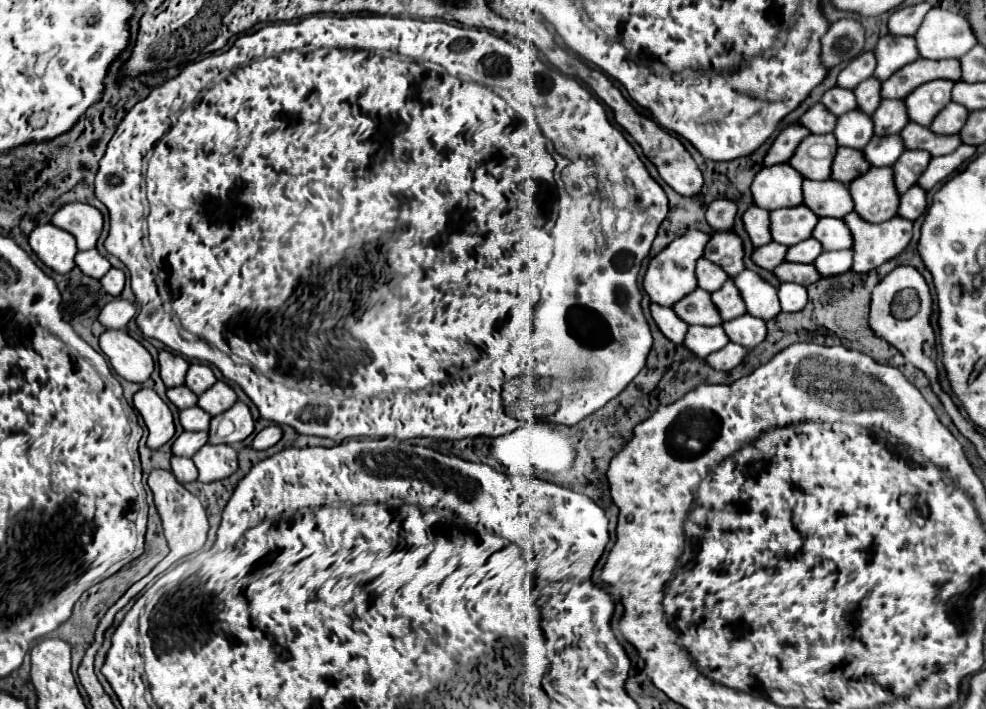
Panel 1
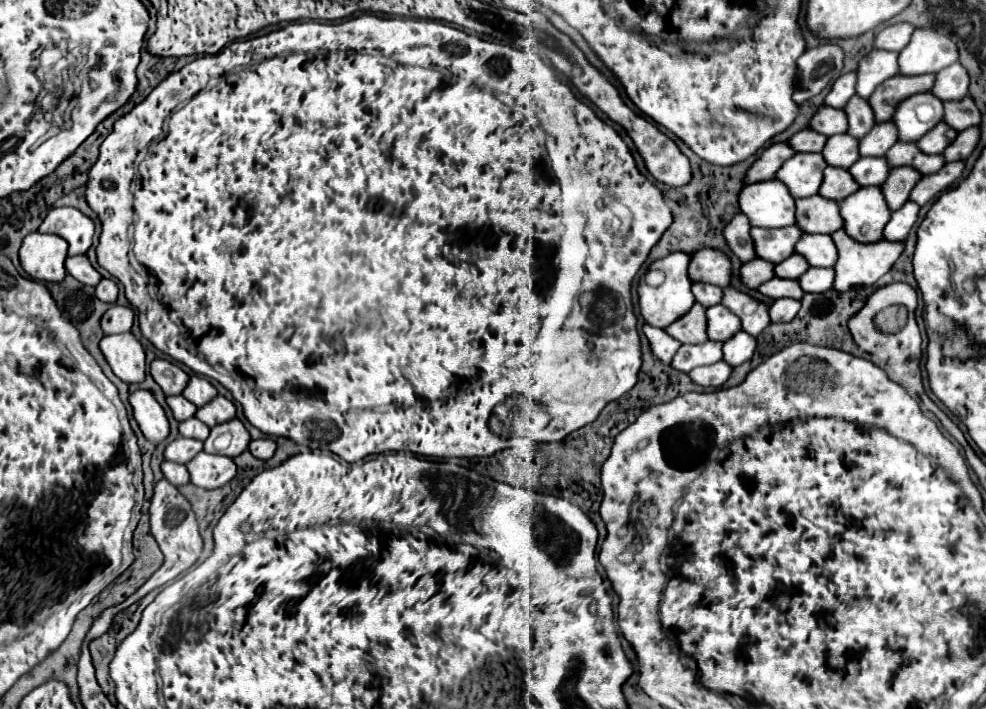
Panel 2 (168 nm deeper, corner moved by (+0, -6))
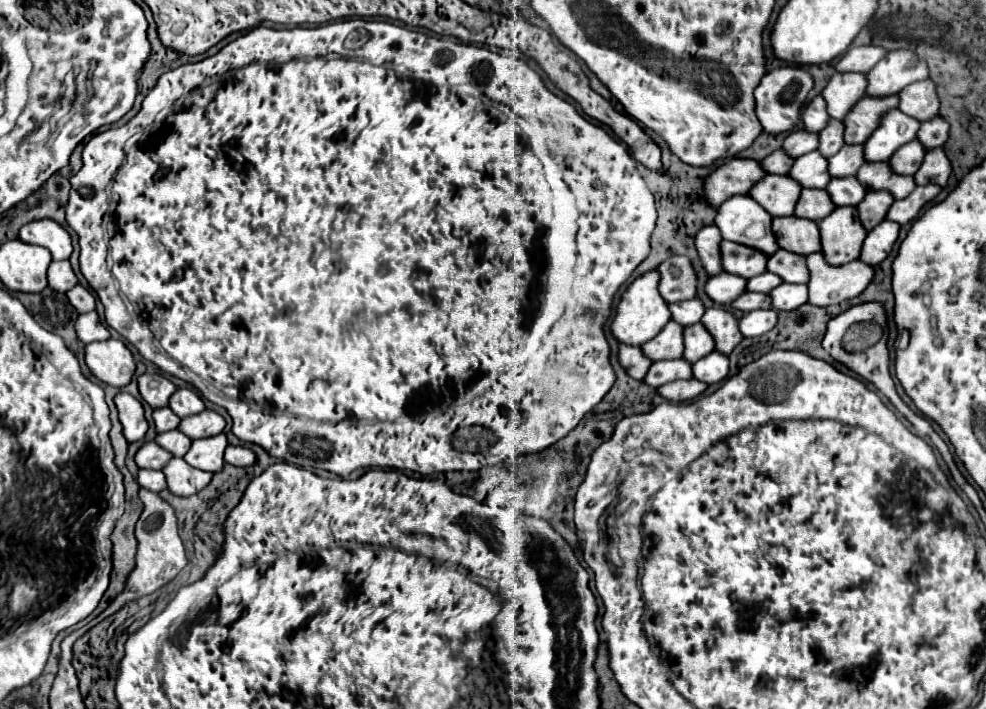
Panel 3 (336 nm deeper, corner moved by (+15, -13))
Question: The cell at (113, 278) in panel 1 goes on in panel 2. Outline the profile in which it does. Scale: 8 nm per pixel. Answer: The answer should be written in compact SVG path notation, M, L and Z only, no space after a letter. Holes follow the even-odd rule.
M102 279L98 285L96 285L96 297L104 303L114 303L116 301L116 295L118 295L118 287L114 281L110 279Z

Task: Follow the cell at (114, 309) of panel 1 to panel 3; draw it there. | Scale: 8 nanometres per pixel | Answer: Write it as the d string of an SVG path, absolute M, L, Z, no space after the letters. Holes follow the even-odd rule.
M87 312L87 314L81 314L77 318L77 334L79 338L89 344L89 342L95 342L95 340L109 340L111 334L109 334L109 328L99 320L97 312Z

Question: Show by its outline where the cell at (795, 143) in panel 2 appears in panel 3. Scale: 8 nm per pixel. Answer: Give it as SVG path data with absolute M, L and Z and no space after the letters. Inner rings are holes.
M775 150L773 154L769 154L761 166L765 168L765 172L771 172L771 174L787 174L789 172L789 166L793 166L793 158L789 158L785 154L785 150Z

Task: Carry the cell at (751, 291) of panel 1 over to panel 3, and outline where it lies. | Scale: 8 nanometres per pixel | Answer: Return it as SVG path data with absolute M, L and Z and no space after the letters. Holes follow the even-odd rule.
M709 308L703 314L701 322L715 338L715 344L717 344L715 350L719 350L723 354L731 354L733 348L743 340L743 334L739 332L739 322L729 310Z

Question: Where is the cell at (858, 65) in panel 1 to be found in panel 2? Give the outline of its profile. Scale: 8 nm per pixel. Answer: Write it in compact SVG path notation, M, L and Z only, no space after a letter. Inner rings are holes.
M856 73L840 75L840 77L834 81L830 93L826 95L824 105L834 107L834 109L844 109L844 105L848 103L848 99L854 95L854 83L856 83Z

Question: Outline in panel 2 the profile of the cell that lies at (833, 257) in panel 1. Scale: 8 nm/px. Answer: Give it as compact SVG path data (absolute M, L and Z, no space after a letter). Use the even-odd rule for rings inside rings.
M810 267L802 277L798 277L798 283L804 293L824 293L832 287L832 269Z

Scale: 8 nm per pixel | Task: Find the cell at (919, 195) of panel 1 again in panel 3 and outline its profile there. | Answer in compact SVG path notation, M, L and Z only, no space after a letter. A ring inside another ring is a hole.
M883 220L883 222L877 224L873 230L869 230L859 258L861 258L863 262L871 264L871 266L877 266L877 264L883 262L883 260L889 256L889 252L893 250L893 244L895 244L897 236L899 236L899 224L897 224L897 222Z

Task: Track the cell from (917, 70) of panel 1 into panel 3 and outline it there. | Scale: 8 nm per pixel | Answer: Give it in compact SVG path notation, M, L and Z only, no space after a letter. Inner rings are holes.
M897 94L889 98L867 98L863 96L857 106L845 116L845 142L847 144L863 144L873 130L879 126L881 116L889 108L897 108Z

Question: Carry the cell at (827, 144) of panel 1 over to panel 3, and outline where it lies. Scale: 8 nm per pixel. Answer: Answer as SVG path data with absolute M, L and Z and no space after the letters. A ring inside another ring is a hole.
M767 174L749 190L749 196L769 210L771 216L791 216L799 194L801 188L787 174Z

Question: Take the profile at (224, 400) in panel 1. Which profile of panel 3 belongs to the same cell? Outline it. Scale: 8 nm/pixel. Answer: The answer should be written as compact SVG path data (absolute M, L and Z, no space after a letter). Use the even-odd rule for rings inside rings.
M203 410L199 414L187 416L179 424L179 430L183 434L187 434L191 440L215 436L215 434L223 432L223 428L225 428L225 420L217 412L213 412L213 410Z

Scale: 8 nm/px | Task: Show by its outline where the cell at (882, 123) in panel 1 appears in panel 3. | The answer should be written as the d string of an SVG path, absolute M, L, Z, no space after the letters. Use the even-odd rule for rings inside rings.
M863 144L857 146L843 146L833 158L829 158L829 174L833 178L845 178L857 174L861 164L865 162Z

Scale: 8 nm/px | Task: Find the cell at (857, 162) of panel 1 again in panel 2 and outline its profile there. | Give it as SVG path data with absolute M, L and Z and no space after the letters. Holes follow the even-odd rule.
M826 167L824 181L822 181L822 187L820 187L820 195L824 199L842 201L858 189L860 187L856 187L856 183L852 183L852 177L848 175L848 171L840 171L838 167Z

